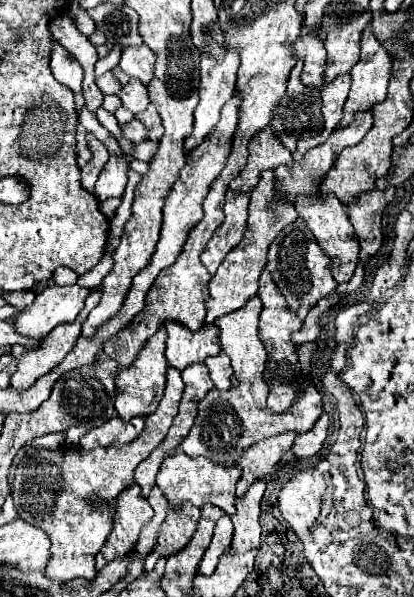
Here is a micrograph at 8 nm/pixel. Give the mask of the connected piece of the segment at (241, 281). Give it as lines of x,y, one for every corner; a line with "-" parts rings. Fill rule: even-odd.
265,170
261,174
259,184
249,194
249,220
247,220
247,230
243,234
243,240
239,242
239,246
235,246
225,256
225,260
219,266
219,270
215,272
215,276
209,282
211,298
205,302
207,316
203,320
205,322
203,326
211,326
215,322
215,318
239,310
241,306
245,306
257,294
257,280
259,280
261,270
265,268
269,244
275,240
275,236
285,226
289,226
291,222
297,220
297,212
295,212
295,208
291,204
289,206
287,206
287,202
277,204
273,186
275,186
275,174
273,174
273,170
-
269,202
273,202
273,210
269,210

